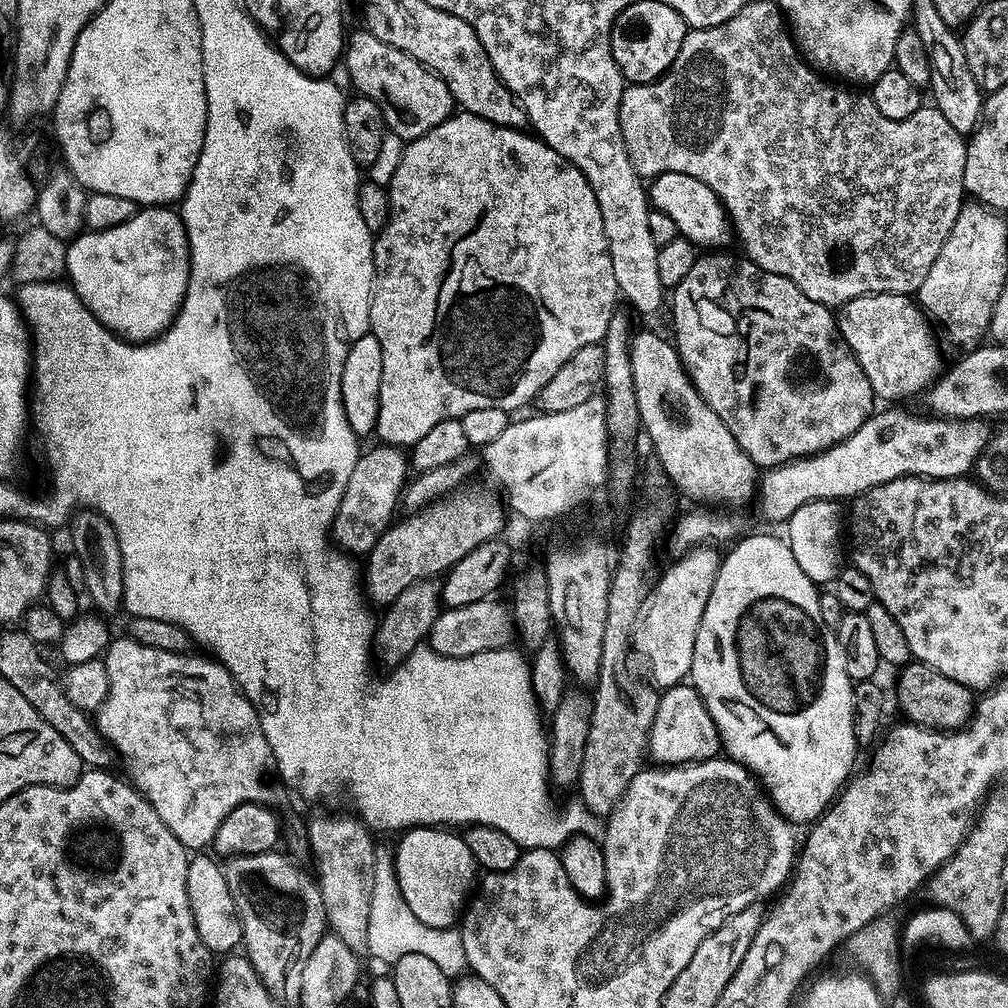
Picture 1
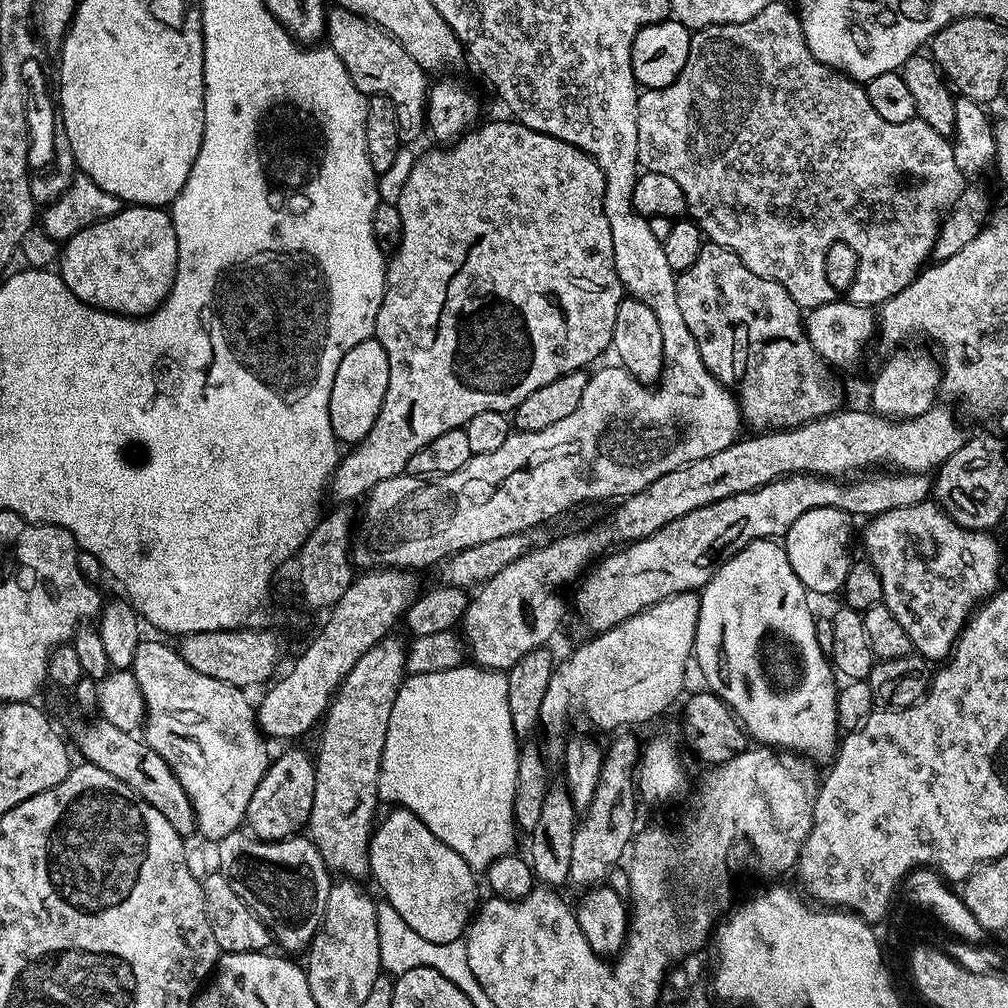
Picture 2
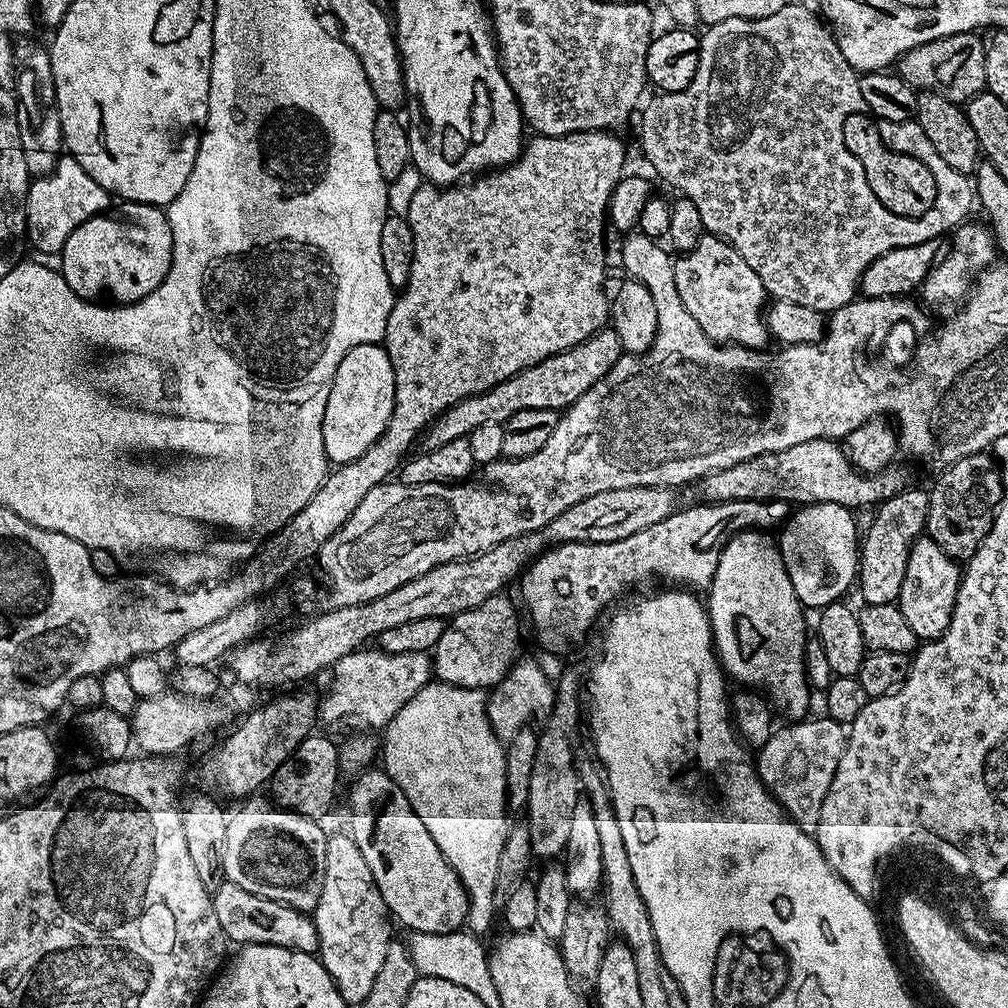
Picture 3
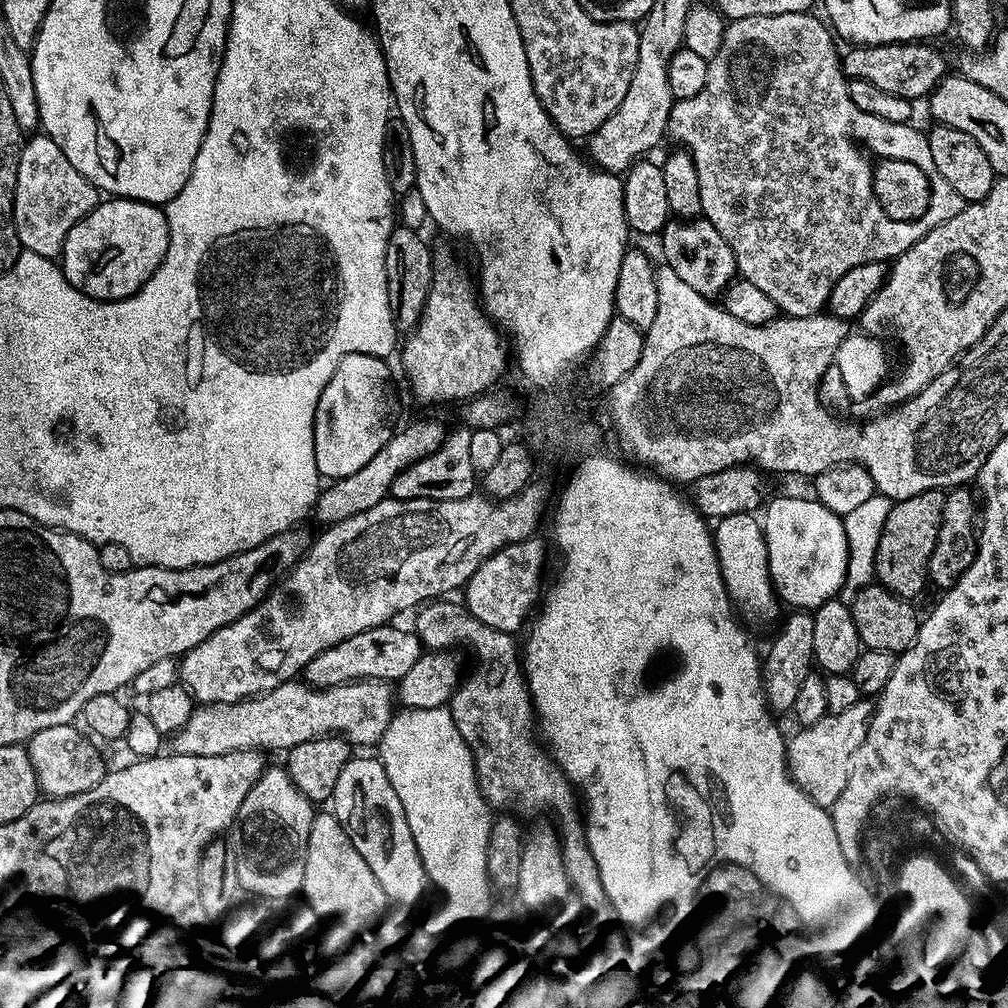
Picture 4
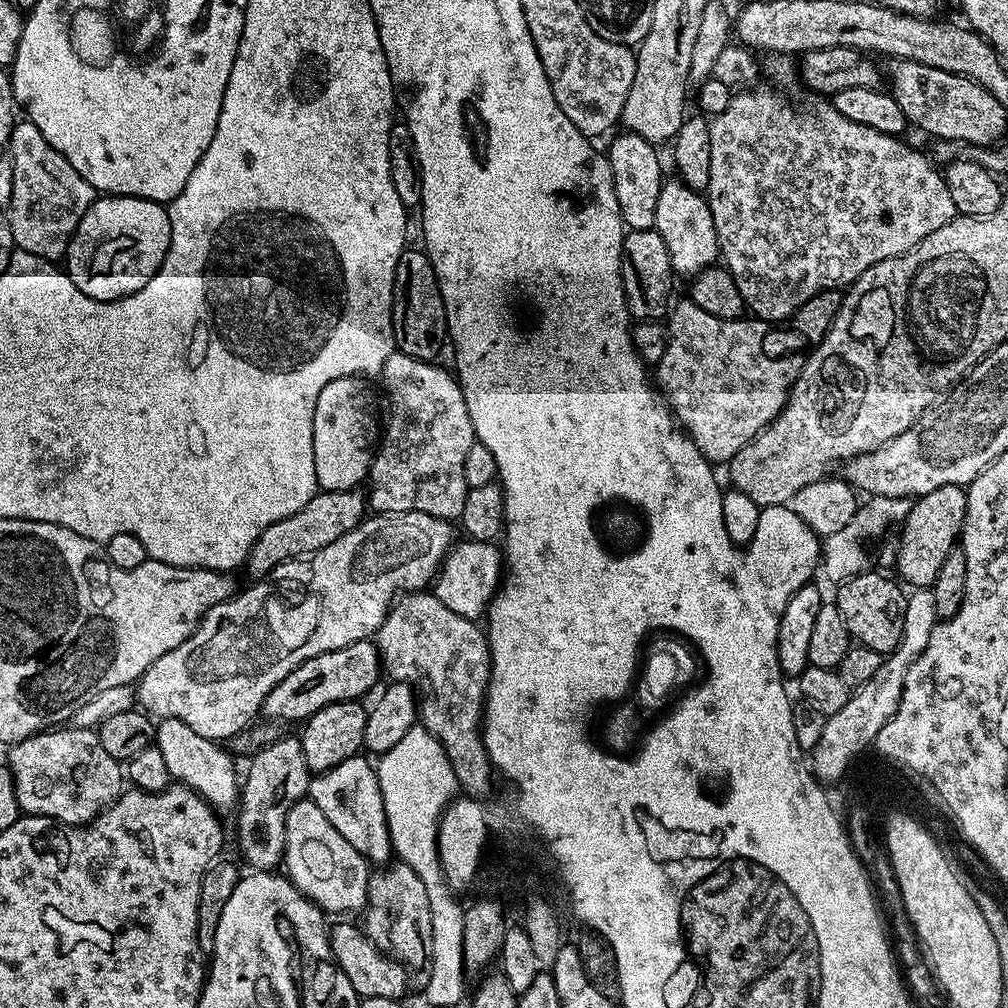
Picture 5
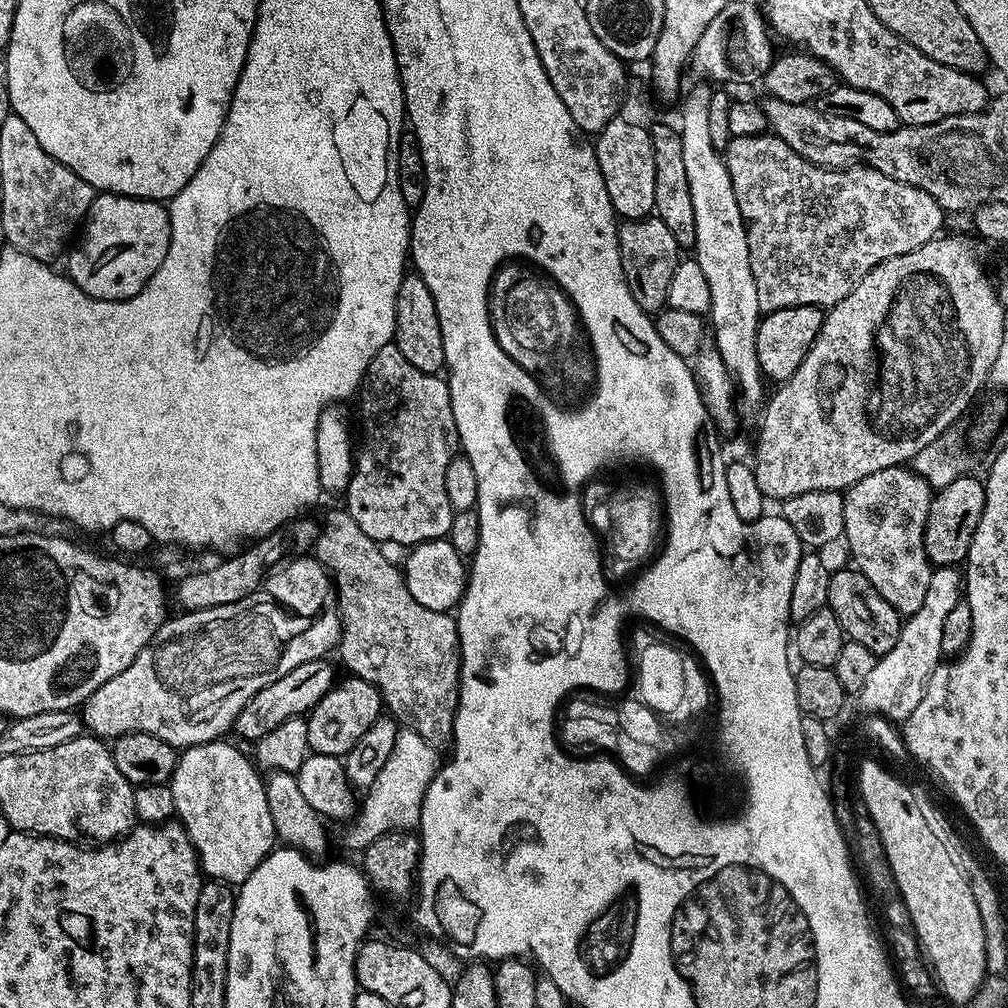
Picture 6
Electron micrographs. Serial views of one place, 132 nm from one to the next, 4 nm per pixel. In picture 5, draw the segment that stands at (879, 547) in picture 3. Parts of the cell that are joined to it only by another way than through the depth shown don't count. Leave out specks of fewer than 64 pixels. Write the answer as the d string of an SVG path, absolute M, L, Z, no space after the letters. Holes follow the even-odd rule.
M958 484L938 486L938 490L930 490L930 494L915 497L913 509L899 525L900 541L896 544L895 575L905 585L912 584L913 589L931 589L934 578L938 578L938 570L942 570L946 554L957 547L960 533L964 531L967 497L967 491Z

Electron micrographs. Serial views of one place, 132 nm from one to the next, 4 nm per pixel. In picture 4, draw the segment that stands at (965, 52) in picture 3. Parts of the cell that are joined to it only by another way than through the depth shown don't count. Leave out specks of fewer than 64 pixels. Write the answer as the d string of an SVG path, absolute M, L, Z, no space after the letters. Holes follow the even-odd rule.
M905 42L903 44L858 44L849 47L849 52L845 51L842 56L844 74L849 80L874 82L874 86L878 86L878 90L886 90L886 94L898 94L913 102L919 102L920 99L923 101L936 89L936 85L949 71L943 54L938 49L931 48L930 45L931 43L928 42Z

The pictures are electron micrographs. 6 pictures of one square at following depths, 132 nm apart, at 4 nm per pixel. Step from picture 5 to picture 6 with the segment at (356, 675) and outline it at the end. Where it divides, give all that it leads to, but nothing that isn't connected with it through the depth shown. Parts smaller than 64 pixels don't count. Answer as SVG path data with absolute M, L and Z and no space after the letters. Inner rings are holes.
M324 658L306 662L290 670L290 674L278 678L278 682L270 682L270 686L258 690L258 694L254 694L254 698L250 698L250 702L246 702L246 706L238 714L234 732L244 740L255 742L270 734L274 726L282 726L282 722L286 722L291 716L304 716L311 712L312 707L334 687L332 668L328 662Z

